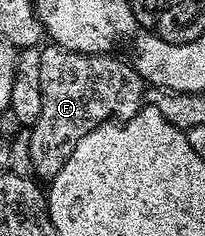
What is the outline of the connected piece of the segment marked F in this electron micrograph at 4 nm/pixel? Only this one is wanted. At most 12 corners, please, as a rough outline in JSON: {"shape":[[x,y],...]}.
{"shape":[[41,50],[32,173],[52,180],[75,144],[141,111],[124,57]]}

